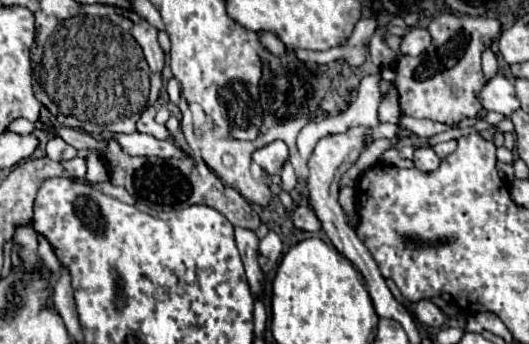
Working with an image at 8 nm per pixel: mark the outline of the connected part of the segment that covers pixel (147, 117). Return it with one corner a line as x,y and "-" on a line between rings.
148,106
148,108
140,114
140,120
138,120
138,132
158,136
160,140
172,140
172,136
170,136
170,132
168,132
168,128
166,128
166,126
156,124
154,116
156,116
156,106

